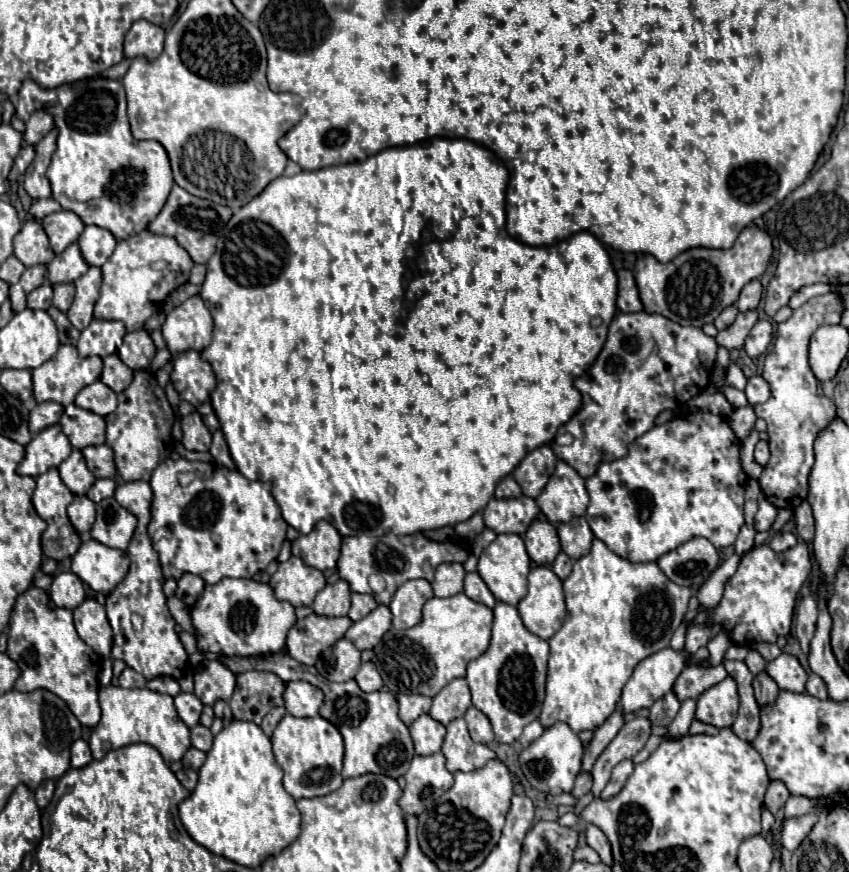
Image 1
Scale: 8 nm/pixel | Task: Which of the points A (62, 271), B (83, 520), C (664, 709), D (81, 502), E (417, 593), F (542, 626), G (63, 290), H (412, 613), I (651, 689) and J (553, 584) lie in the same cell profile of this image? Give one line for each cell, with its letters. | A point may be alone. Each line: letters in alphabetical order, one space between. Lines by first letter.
A
B D
C
E H
F J
G
I

